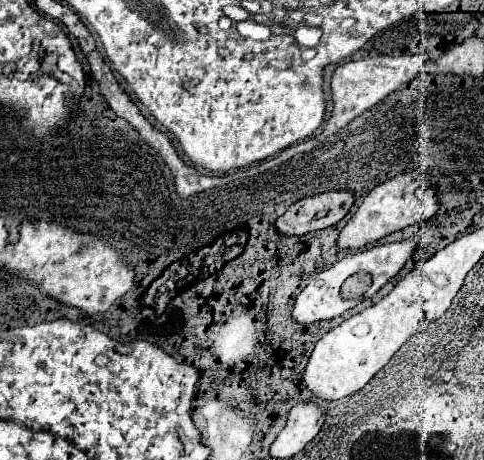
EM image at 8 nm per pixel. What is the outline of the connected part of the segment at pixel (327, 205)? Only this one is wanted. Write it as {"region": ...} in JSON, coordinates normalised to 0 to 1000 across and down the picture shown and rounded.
{"region":[[[688,413],[634,426],[572,474],[572,500],[589,513],[626,513],[651,500],[692,491],[729,448],[733,426],[717,413]]]}

